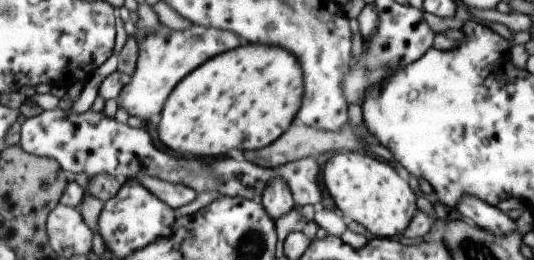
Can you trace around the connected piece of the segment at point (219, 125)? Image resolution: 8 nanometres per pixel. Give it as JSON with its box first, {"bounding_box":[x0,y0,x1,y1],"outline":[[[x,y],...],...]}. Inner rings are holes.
{"bounding_box":[157,43,303,159],"outline":[[[247,43],[246,45],[239,45],[222,55],[218,54],[214,57],[208,59],[204,63],[199,64],[196,69],[188,72],[175,86],[172,91],[167,95],[167,98],[162,104],[162,109],[160,110],[160,121],[157,124],[157,134],[158,139],[173,153],[177,153],[178,156],[188,155],[188,157],[210,157],[212,159],[217,159],[216,157],[224,157],[230,149],[260,149],[260,147],[266,147],[270,145],[274,139],[278,139],[280,135],[284,133],[290,127],[290,121],[294,117],[294,113],[300,109],[300,101],[302,101],[303,92],[303,79],[302,71],[300,69],[300,63],[296,61],[296,57],[278,47],[278,45],[262,44],[262,43]]]}

